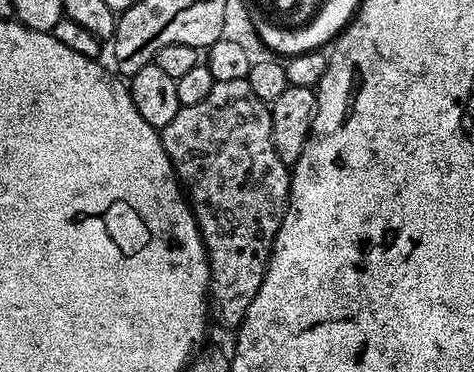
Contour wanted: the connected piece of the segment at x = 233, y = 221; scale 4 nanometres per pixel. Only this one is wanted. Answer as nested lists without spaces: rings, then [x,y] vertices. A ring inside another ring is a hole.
[[[247,79],[216,81],[210,89],[210,93],[202,101],[198,101],[198,105],[181,107],[178,113],[174,113],[174,121],[170,121],[170,125],[159,128],[159,132],[162,145],[168,154],[168,160],[172,162],[172,169],[176,173],[181,188],[186,192],[188,205],[192,209],[192,215],[196,218],[196,224],[198,225],[200,236],[204,242],[204,248],[208,254],[208,305],[211,318],[215,322],[217,319],[224,327],[232,327],[231,329],[239,328],[240,323],[246,317],[246,309],[250,309],[250,301],[254,301],[254,297],[262,285],[262,277],[268,268],[268,258],[272,256],[272,246],[276,240],[276,234],[282,225],[288,209],[290,167],[289,164],[283,163],[280,160],[278,153],[274,153],[272,113],[269,104],[264,103],[262,97],[255,95],[254,89],[250,89]]]

